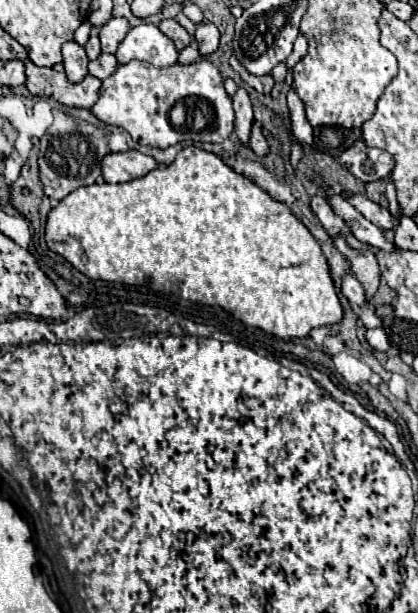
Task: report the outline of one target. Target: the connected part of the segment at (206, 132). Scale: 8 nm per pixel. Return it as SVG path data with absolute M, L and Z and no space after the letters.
M202 57L196 63L182 65L176 63L172 67L154 67L144 61L128 61L118 65L118 69L102 81L100 99L92 107L92 113L114 127L124 129L130 133L134 143L150 145L156 149L166 149L176 143L196 143L196 141L208 141L208 143L222 143L234 133L234 109L232 99L224 89L224 79L216 65Z

